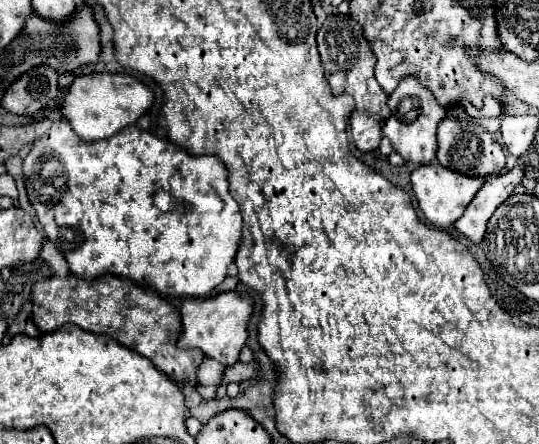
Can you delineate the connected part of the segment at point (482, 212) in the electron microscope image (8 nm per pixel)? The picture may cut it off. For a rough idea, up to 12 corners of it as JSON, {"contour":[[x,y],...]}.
{"contour":[[521,161],[511,173],[489,177],[457,219],[471,241],[485,235],[489,217],[523,179]]}

